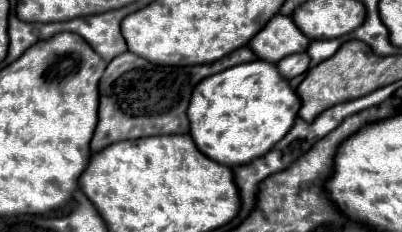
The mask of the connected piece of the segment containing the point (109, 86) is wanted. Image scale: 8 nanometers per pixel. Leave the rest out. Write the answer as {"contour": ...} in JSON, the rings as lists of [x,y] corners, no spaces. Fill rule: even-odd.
{"contour":[[[240,47],[226,55],[224,59],[214,61],[212,65],[190,65],[190,67],[162,67],[154,65],[130,51],[114,57],[102,79],[100,79],[100,111],[98,111],[98,127],[92,137],[92,151],[98,153],[104,147],[126,141],[140,139],[152,135],[170,135],[170,133],[188,133],[188,103],[192,89],[206,77],[220,73],[222,69],[248,63],[258,59],[250,47]]]}

